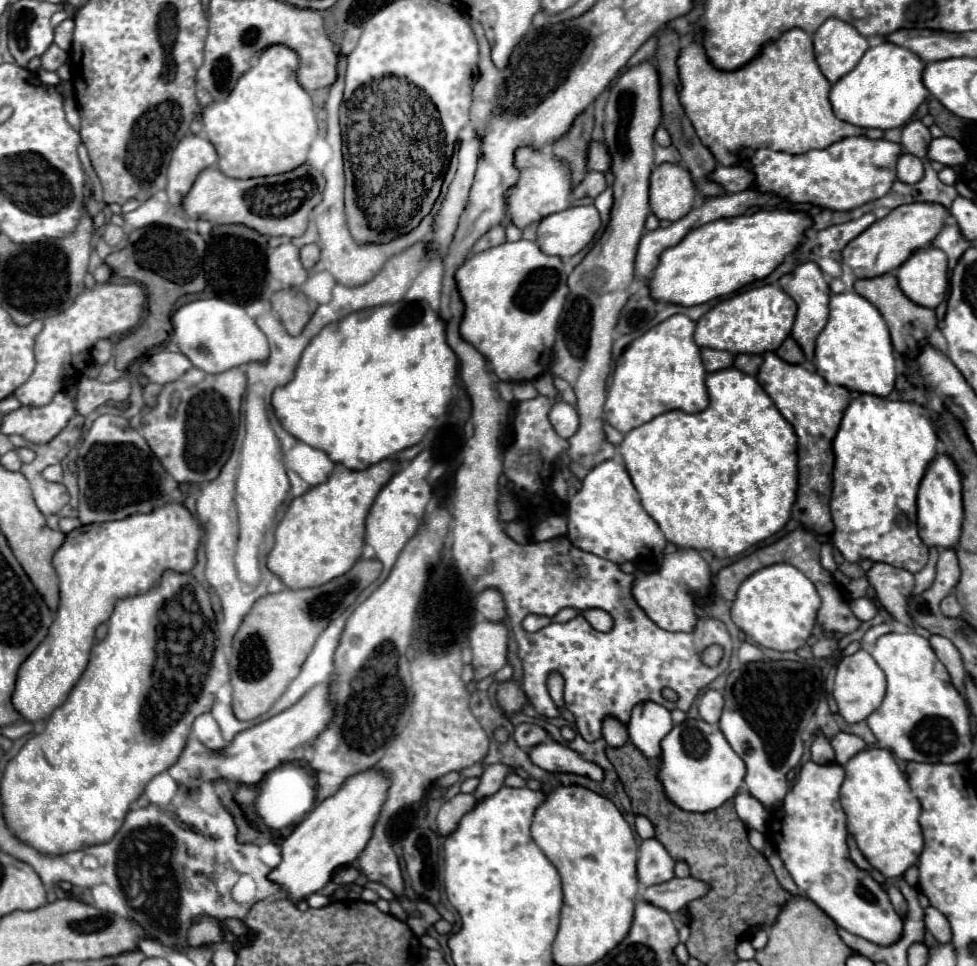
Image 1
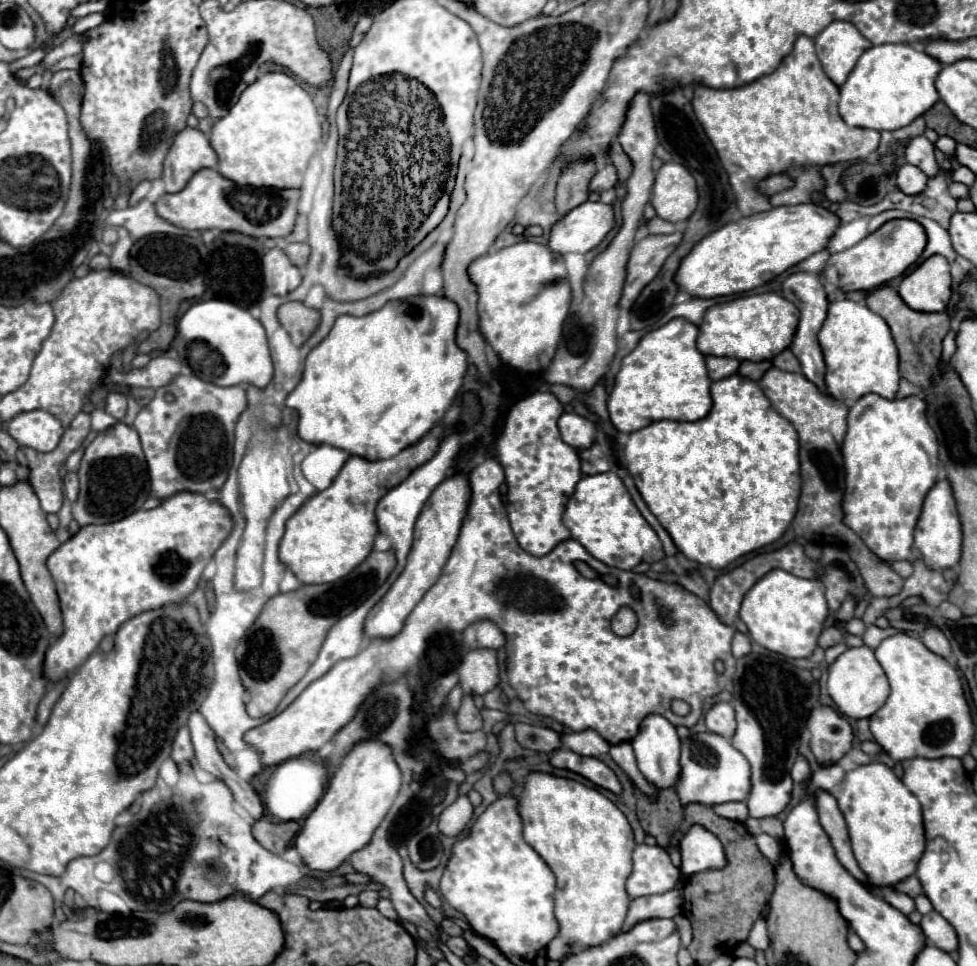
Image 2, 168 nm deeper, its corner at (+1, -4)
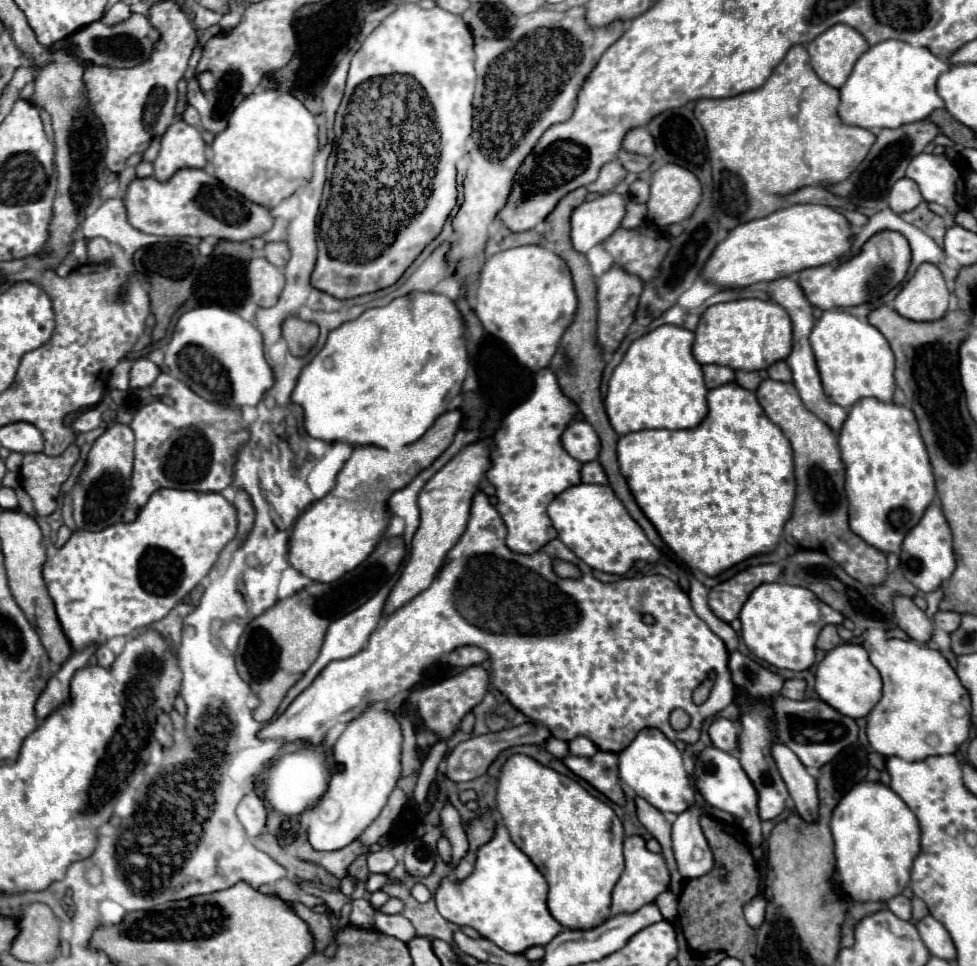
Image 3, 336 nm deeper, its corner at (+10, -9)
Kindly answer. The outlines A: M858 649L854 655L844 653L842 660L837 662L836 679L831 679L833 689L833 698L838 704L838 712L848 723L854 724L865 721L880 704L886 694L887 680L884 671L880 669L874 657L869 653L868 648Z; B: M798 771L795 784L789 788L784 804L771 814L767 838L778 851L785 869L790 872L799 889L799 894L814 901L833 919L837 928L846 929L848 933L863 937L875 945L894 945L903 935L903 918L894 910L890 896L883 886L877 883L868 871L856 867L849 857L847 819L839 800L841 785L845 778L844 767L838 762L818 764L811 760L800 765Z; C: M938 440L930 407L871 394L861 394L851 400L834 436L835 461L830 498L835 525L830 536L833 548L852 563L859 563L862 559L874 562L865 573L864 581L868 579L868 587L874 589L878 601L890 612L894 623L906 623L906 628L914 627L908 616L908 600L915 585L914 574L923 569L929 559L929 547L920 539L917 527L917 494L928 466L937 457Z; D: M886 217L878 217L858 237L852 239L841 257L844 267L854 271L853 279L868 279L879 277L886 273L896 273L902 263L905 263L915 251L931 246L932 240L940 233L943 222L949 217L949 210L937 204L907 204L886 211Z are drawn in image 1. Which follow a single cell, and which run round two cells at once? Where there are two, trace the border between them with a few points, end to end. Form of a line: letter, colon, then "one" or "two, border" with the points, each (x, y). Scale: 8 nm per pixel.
A: one
B: one
C: two, border (874, 562), (892, 562), (913, 574)
D: one

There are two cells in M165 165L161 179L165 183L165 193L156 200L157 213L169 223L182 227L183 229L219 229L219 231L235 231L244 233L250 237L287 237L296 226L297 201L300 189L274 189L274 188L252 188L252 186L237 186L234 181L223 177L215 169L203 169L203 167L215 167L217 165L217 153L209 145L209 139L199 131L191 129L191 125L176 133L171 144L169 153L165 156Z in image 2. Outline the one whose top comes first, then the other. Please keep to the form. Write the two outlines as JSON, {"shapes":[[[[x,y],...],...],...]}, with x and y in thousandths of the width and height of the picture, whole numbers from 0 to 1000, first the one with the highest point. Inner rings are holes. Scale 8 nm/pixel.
{"shapes":[[[[194,129],[179,139],[167,171],[165,185],[169,189],[169,200],[183,200],[208,173],[222,171],[222,158],[214,150],[214,144]]],[[[206,175],[183,200],[168,201],[160,207],[161,220],[187,237],[224,237],[256,245],[294,245],[303,234],[307,196],[258,195],[243,193],[220,175]]]]}

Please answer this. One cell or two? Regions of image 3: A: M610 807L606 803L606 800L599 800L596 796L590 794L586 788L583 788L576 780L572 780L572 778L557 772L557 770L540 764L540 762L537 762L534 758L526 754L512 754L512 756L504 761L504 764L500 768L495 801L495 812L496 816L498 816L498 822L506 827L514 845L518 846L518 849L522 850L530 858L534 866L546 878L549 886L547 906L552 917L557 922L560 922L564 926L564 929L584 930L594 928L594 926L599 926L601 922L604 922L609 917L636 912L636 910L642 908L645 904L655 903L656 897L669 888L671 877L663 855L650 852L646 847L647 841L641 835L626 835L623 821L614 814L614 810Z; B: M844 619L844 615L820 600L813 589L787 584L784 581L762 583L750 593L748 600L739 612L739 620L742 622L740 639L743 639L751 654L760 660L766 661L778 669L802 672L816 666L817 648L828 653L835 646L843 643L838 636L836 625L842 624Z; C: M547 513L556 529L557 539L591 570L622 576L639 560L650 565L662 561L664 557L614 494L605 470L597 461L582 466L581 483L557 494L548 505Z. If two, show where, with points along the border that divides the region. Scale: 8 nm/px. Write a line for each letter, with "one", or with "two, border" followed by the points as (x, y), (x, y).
A: two, border (626, 835), (622, 843), (624, 866), (610, 895), (609, 913), (611, 916)
B: two, border (835, 625), (827, 624), (819, 632), (815, 641), (817, 647)
C: two, border (581, 483), (595, 484), (608, 485)

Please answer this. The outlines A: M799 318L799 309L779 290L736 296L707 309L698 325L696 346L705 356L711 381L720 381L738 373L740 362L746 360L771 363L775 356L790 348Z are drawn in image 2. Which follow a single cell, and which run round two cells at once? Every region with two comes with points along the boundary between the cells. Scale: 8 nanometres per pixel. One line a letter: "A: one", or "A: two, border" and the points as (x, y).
A: two, border (705, 356), (709, 354), (729, 356), (740, 361)

